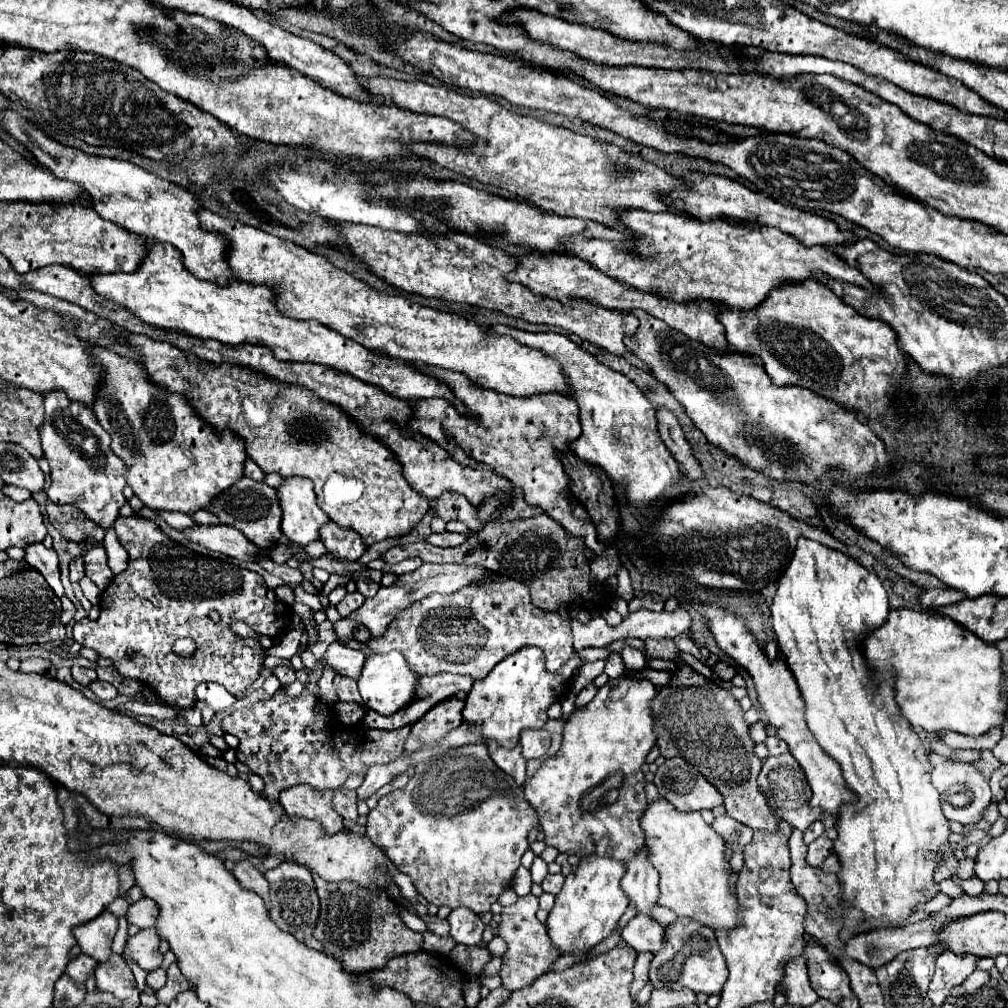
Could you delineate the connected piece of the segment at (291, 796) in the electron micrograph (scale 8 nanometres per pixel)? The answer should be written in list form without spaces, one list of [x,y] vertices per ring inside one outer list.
[[[306,784],[292,786],[280,794],[280,804],[292,822],[298,818],[314,820],[326,834],[344,830],[344,820],[332,808],[332,792],[318,792]]]

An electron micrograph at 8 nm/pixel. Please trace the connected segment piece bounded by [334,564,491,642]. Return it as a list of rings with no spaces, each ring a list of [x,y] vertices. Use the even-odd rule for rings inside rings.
[[[422,564],[418,570],[414,572],[408,572],[408,574],[402,574],[398,578],[398,582],[390,588],[384,588],[380,586],[378,594],[374,598],[368,598],[358,610],[354,610],[354,614],[350,614],[350,618],[342,618],[338,622],[334,622],[334,634],[336,634],[336,640],[338,642],[344,642],[348,640],[354,630],[358,626],[368,626],[376,636],[384,634],[386,626],[392,622],[392,618],[396,616],[398,610],[410,606],[412,602],[416,600],[422,600],[424,596],[428,596],[430,592],[440,592],[440,594],[452,594],[452,592],[458,592],[464,586],[469,584],[478,584],[480,578],[486,576],[491,571],[487,570],[483,566],[478,565],[463,565],[463,564]]]

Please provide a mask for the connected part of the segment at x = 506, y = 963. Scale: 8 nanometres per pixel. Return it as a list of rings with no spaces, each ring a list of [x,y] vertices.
[[[528,894],[520,898],[516,904],[503,908],[501,912],[496,936],[500,936],[508,944],[508,948],[502,956],[500,978],[502,978],[502,986],[512,992],[524,988],[526,984],[532,984],[536,978],[550,972],[554,962],[562,956],[558,954],[558,946],[550,942],[550,936],[546,934],[546,926],[536,918],[536,910],[538,910],[538,898]]]

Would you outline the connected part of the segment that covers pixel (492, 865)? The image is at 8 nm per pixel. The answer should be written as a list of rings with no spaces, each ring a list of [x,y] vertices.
[[[470,744],[470,746],[460,746],[458,750],[448,750],[446,754],[442,754],[442,758],[432,758],[430,762],[422,762],[414,768],[414,776],[410,778],[410,782],[396,790],[396,792],[390,792],[388,796],[384,796],[378,806],[374,810],[370,810],[368,814],[368,824],[366,824],[366,836],[376,844],[376,846],[382,846],[382,850],[386,852],[386,856],[394,862],[394,866],[408,874],[416,886],[416,890],[432,904],[436,906],[450,906],[450,908],[456,908],[456,906],[466,906],[470,910],[474,910],[476,914],[484,914],[484,912],[490,912],[490,906],[496,902],[496,898],[510,886],[512,882],[512,876],[514,872],[518,870],[520,866],[520,858],[522,854],[528,850],[528,834],[540,826],[540,820],[538,820],[538,814],[536,810],[524,800],[524,794],[522,794],[522,788],[516,786],[512,782],[510,776],[500,776],[500,770],[498,766],[494,766],[492,758],[488,756],[488,750],[486,750],[486,744]]]

